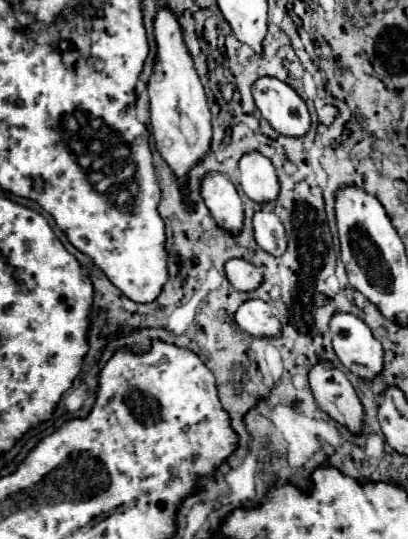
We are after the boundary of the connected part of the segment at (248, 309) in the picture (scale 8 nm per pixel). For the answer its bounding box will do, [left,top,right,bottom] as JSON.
[236,300,280,338]

